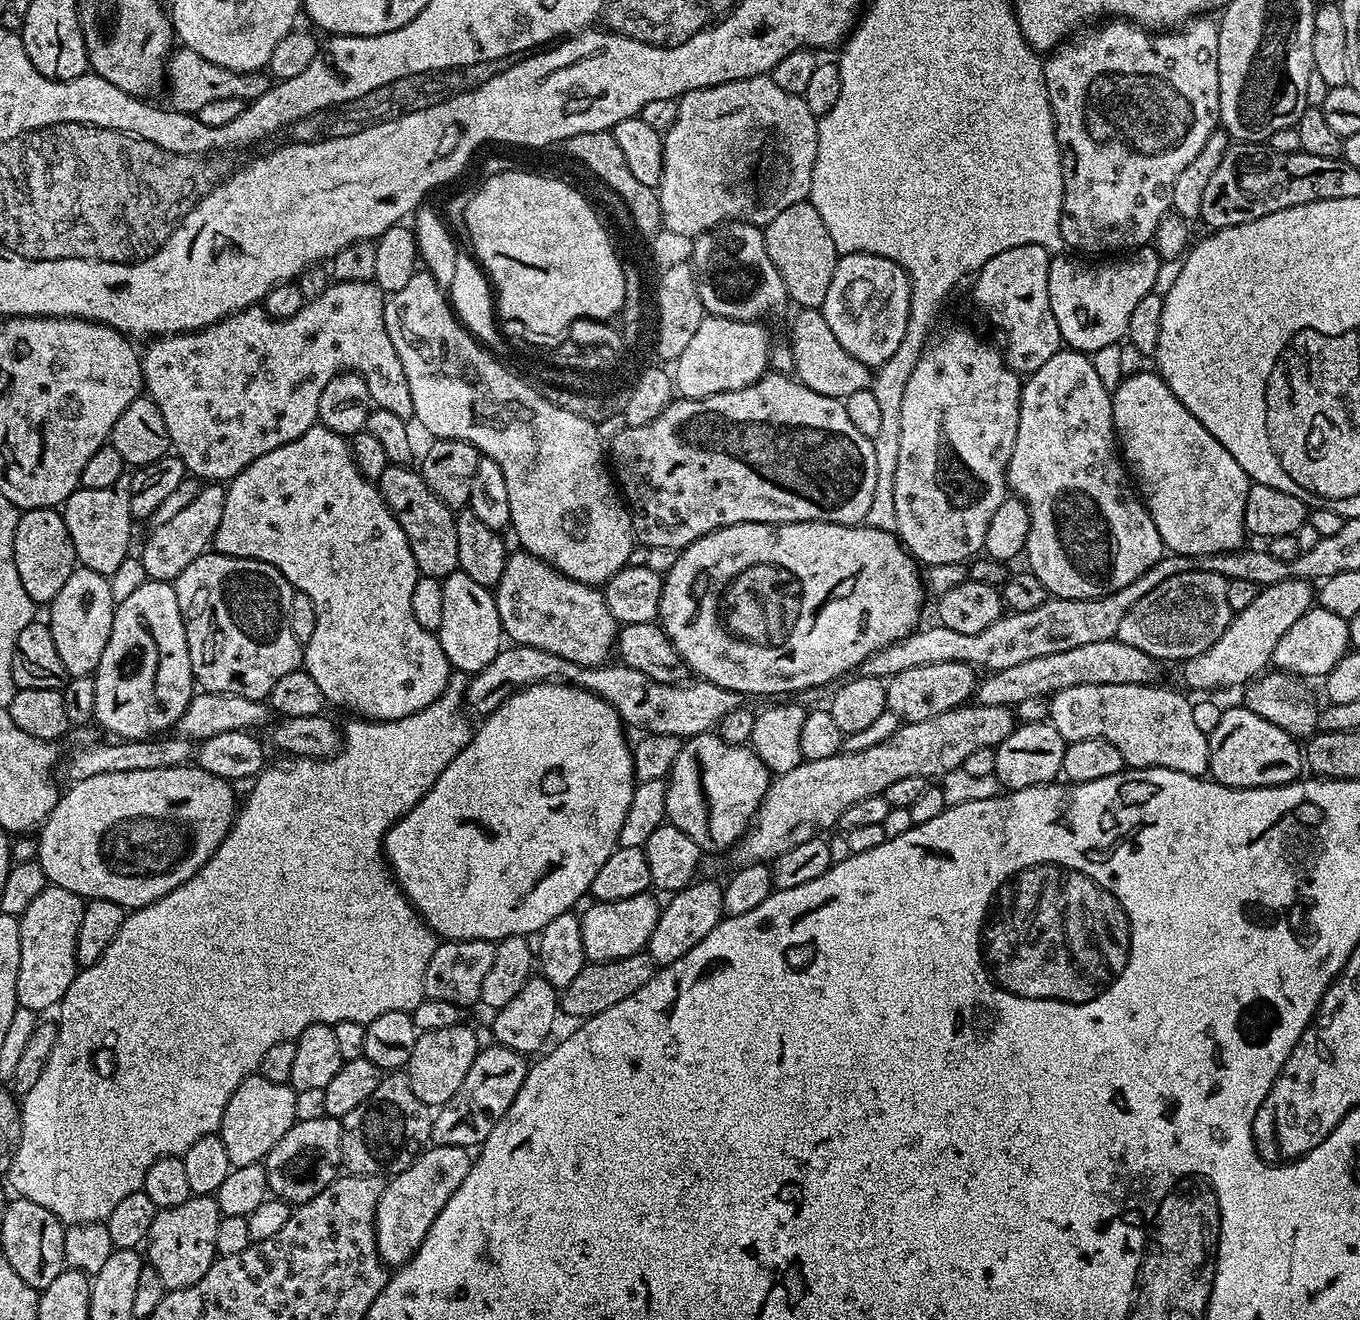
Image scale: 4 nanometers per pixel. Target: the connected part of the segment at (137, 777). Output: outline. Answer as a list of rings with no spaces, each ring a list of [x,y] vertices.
[[[181,766],[166,770],[126,770],[118,774],[98,774],[94,778],[77,780],[71,787],[72,789],[68,793],[65,791],[61,795],[60,800],[54,806],[54,810],[39,829],[41,832],[38,862],[44,871],[44,879],[49,885],[62,890],[70,890],[74,894],[84,897],[85,901],[109,900],[110,902],[118,902],[118,906],[122,906],[125,910],[150,906],[154,902],[158,902],[158,898],[170,894],[170,890],[182,886],[182,882],[194,878],[194,874],[198,874],[198,870],[202,870],[202,866],[206,866],[208,859],[216,853],[218,846],[226,838],[238,811],[238,796],[236,800],[236,792],[232,789],[235,787],[229,781],[218,778],[214,774],[195,766]]]

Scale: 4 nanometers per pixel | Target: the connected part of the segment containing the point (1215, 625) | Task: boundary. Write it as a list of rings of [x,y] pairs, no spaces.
[[[1213,572],[1174,574],[1174,578],[1166,578],[1162,586],[1154,586],[1146,598],[1130,606],[1130,614],[1122,618],[1115,639],[1161,662],[1193,660],[1198,654],[1210,650],[1232,621],[1234,613],[1230,602],[1226,602],[1227,585],[1223,576]]]

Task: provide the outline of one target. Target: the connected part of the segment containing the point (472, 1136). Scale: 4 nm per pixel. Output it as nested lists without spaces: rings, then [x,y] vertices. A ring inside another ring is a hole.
[[[492,1042],[489,1048],[481,1047],[474,1058],[474,1066],[470,1066],[466,1074],[466,1082],[458,1086],[458,1094],[450,1098],[450,1102],[440,1105],[432,1117],[433,1145],[458,1146],[469,1150],[483,1144],[484,1139],[494,1130],[501,1116],[510,1110],[510,1102],[518,1094],[522,1082],[530,1067],[529,1061],[521,1053],[503,1048]]]

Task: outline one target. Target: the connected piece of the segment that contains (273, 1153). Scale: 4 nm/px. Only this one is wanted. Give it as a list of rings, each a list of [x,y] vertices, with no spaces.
[[[317,1114],[309,1120],[297,1119],[286,1134],[282,1134],[282,1142],[270,1150],[270,1154],[262,1161],[268,1179],[268,1190],[273,1197],[287,1200],[289,1204],[305,1204],[310,1202],[330,1182],[342,1172],[342,1130],[340,1120],[335,1116]]]

